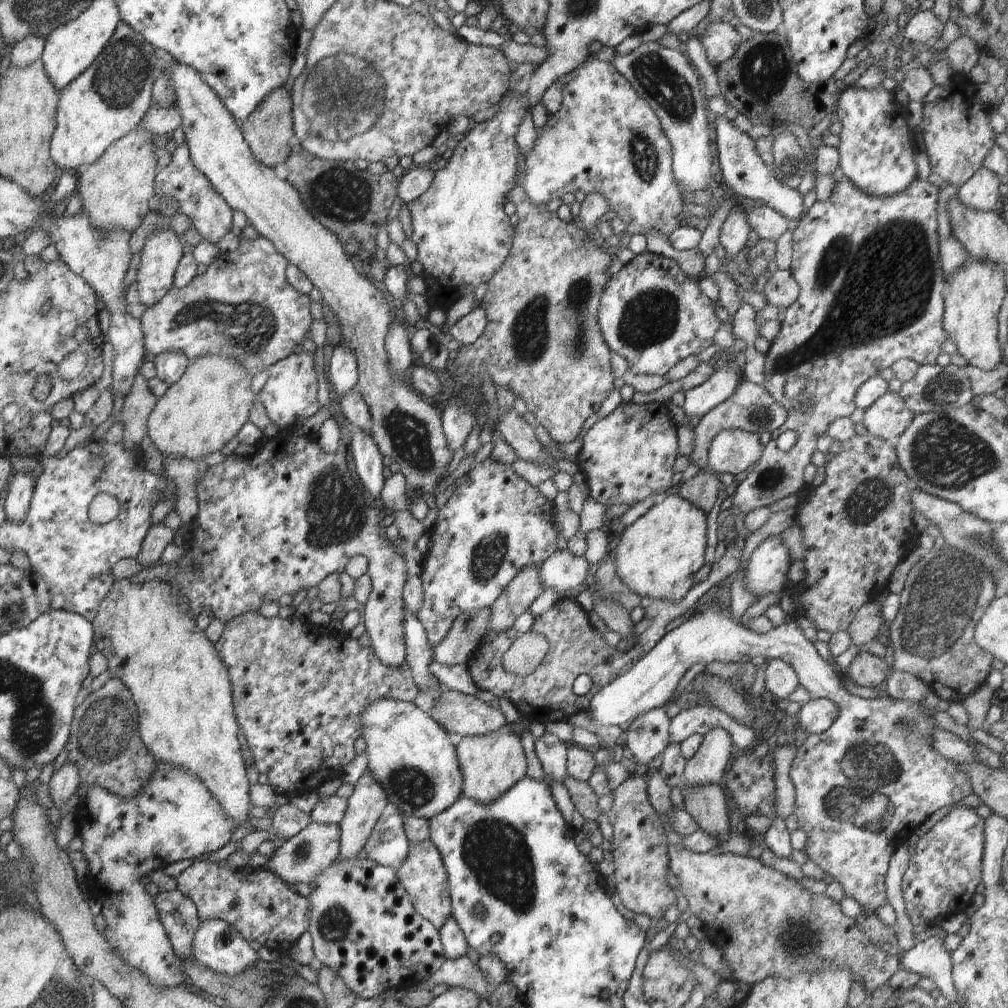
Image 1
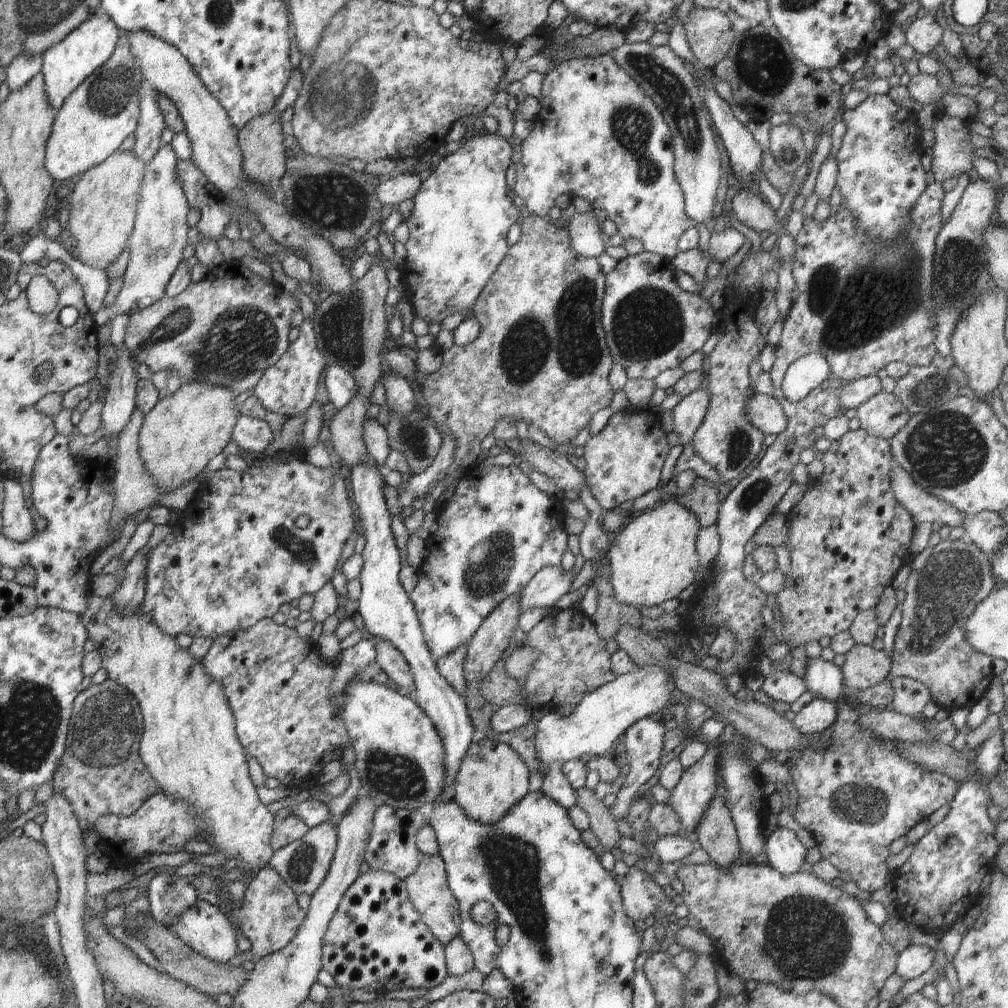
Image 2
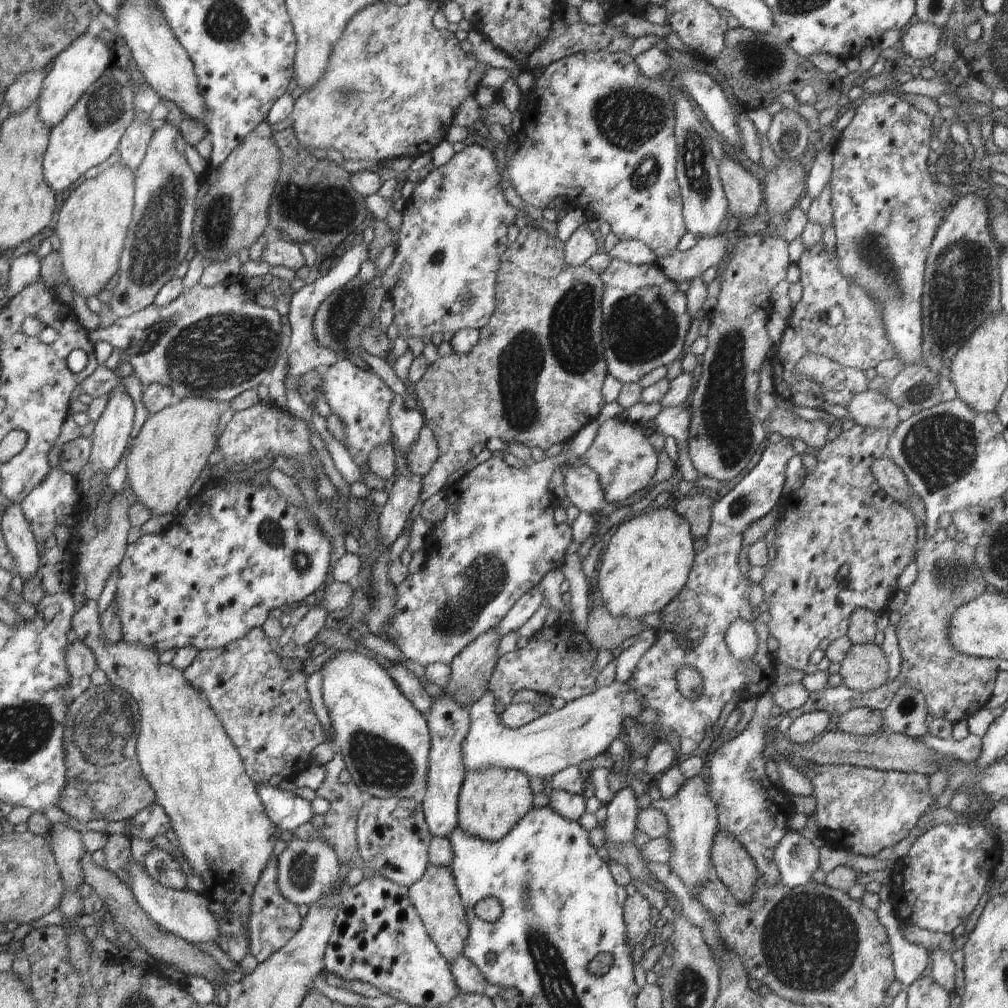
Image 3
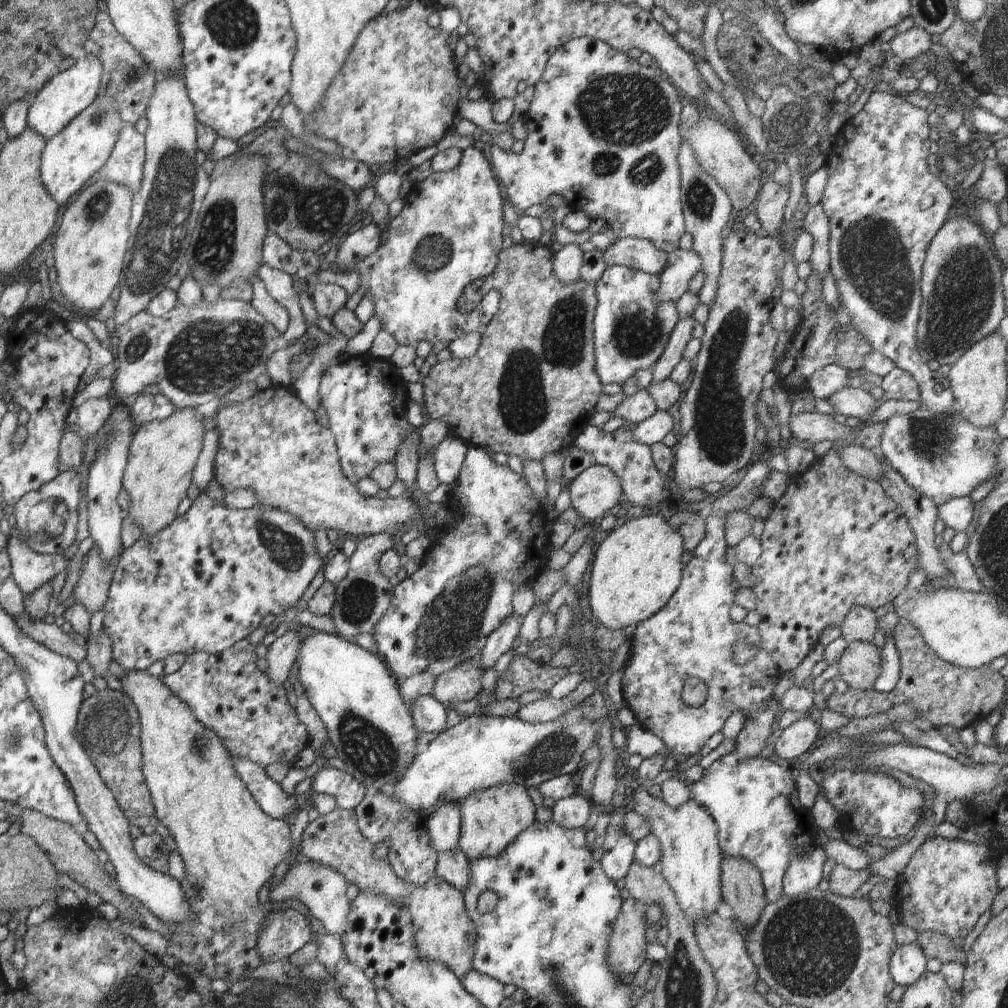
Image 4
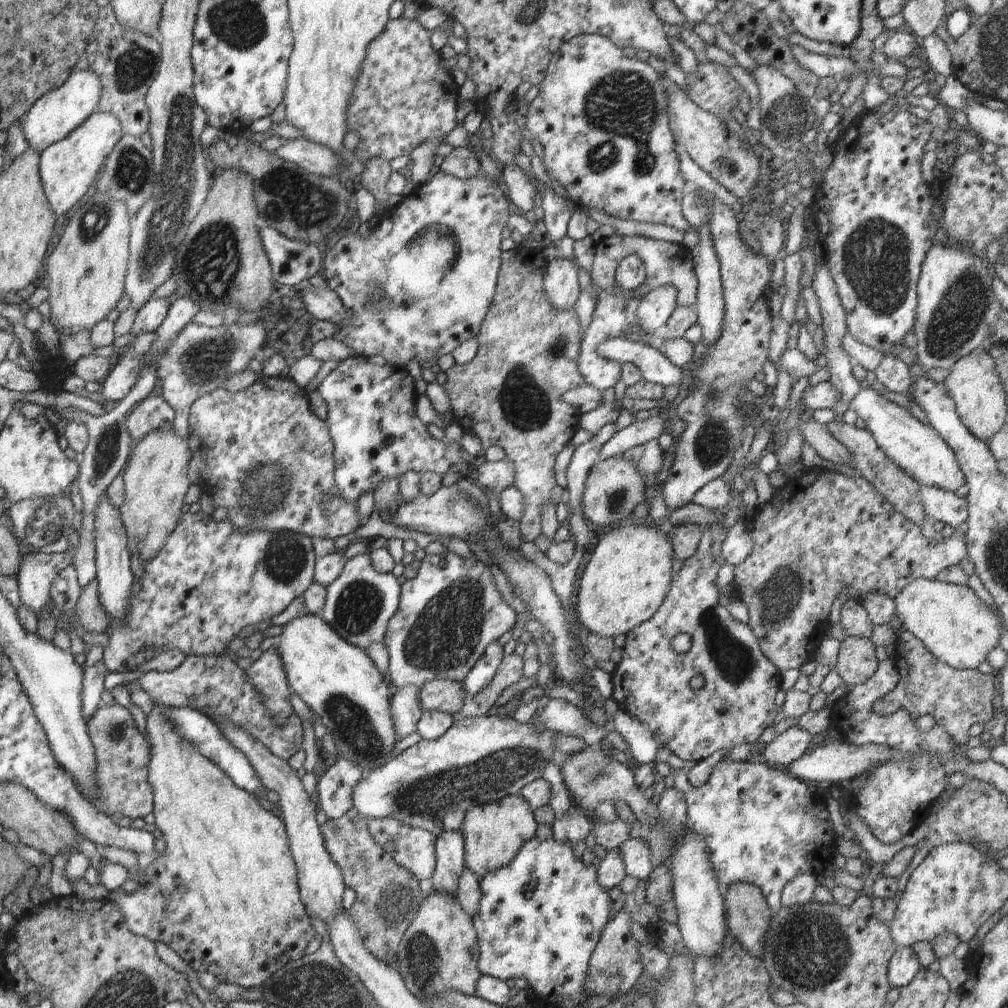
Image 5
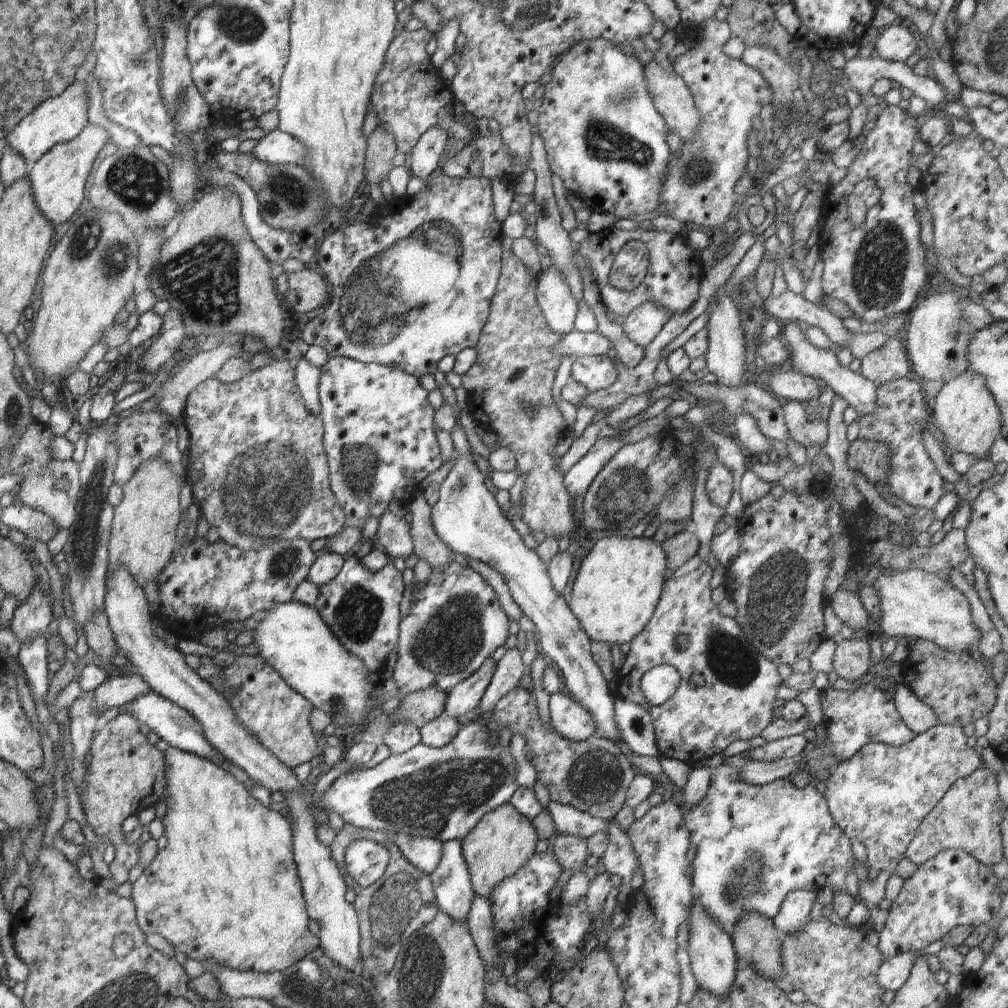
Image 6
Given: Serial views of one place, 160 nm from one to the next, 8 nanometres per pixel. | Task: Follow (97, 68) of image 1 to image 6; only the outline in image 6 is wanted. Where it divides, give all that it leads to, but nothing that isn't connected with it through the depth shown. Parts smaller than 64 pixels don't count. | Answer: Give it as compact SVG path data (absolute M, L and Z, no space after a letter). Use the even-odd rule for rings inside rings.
M88 124L79 136L66 143L56 144L36 163L32 164L28 174L28 182L32 188L36 208L46 216L46 220L54 227L71 219L81 208L82 201L87 198L90 177L96 163L110 142L110 136L94 124Z

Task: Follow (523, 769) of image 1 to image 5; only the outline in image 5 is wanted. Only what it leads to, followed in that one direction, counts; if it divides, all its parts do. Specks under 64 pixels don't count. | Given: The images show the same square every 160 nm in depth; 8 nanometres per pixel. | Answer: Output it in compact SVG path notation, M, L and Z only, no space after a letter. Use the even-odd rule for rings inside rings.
M508 795L488 804L470 804L461 828L466 867L479 879L488 872L506 867L506 864L514 860L522 844L535 837L537 827L531 806L518 795Z

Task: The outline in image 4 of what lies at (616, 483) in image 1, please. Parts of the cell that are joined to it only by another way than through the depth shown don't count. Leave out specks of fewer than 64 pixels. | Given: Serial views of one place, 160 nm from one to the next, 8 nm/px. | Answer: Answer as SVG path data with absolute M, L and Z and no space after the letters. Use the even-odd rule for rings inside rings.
M589 425L578 434L573 445L592 454L596 464L610 468L610 471L618 476L627 505L650 508L664 504L665 477L656 468L650 447L634 440L631 430L624 430L621 427L606 434L600 428Z

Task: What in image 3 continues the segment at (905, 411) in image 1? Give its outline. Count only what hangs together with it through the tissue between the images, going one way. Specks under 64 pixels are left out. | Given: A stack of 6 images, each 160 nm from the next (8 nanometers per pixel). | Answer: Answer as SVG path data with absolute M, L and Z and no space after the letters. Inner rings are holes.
M868 389L857 394L847 406L849 418L856 420L858 425L891 431L899 424L899 406L891 401L886 393Z

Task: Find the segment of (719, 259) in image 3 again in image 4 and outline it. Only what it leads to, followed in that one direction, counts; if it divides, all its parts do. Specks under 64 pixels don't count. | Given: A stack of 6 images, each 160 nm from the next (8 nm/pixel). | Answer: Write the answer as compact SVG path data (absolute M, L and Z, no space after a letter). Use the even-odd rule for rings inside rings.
M678 248L668 253L668 264L659 275L660 286L654 294L654 304L660 302L676 303L688 291L692 276L700 270L700 259L693 249L686 251Z

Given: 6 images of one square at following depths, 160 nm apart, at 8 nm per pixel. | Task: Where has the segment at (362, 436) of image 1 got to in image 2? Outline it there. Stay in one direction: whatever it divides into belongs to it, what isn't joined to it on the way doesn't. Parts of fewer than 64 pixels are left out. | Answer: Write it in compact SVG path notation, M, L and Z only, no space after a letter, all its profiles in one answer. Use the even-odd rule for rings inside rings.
M369 456L368 461L359 462L351 468L349 480L353 488L352 503L357 507L356 513L360 516L358 520L360 534L366 537L365 548L361 554L363 567L359 576L361 595L353 608L361 614L366 634L372 638L382 637L393 644L410 667L415 684L414 701L430 717L444 745L447 772L445 788L443 794L434 803L445 803L452 800L453 782L461 758L478 735L469 717L464 698L439 675L430 649L427 647L414 603L400 584L399 572L402 561L390 529L392 516L383 493L383 475L384 471L378 468Z

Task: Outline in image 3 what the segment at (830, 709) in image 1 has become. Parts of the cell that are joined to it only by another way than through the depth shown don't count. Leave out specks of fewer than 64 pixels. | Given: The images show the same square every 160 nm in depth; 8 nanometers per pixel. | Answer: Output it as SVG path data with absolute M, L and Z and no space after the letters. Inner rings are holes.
M812 711L798 716L792 721L786 734L793 743L807 743L816 740L822 732L832 728L831 714L822 711Z

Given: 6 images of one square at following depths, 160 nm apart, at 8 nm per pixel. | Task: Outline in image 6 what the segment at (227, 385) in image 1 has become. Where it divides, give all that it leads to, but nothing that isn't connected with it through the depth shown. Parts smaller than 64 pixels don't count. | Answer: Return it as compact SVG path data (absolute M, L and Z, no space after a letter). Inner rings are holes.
M160 458L146 460L138 466L134 476L123 487L122 502L114 510L108 538L106 578L118 568L126 568L138 586L158 580L158 574L166 568L175 551L176 533L182 514L179 496L184 484Z

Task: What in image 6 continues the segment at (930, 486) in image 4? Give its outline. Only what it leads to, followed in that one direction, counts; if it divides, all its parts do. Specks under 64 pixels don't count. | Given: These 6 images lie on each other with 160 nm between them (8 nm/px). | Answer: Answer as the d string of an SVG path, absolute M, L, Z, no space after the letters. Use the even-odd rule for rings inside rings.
M796 321L782 324L781 337L790 348L789 367L814 380L824 380L838 396L842 396L848 405L856 410L858 416L872 414L876 406L876 384L863 378L858 372L853 372L848 366L840 363L836 356L836 349L820 349L814 346L807 338L805 327Z

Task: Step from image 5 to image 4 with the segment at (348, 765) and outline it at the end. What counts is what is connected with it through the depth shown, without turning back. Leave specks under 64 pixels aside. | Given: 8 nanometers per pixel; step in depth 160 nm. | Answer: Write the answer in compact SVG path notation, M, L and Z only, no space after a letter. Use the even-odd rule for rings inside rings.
M324 766L321 769L313 776L311 789L314 793L333 796L338 808L355 810L365 798L364 784L358 782L346 770L337 770L332 766Z

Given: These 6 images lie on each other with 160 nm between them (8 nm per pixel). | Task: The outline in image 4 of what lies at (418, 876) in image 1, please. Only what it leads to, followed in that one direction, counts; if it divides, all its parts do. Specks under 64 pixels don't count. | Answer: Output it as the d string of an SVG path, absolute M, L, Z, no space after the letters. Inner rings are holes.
M435 875L425 884L416 886L406 908L412 920L414 940L418 944L418 958L444 964L458 980L464 978L472 970L476 930L466 913L462 892Z

